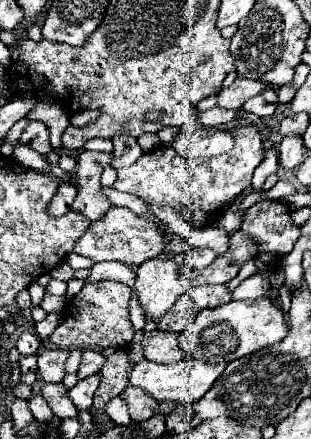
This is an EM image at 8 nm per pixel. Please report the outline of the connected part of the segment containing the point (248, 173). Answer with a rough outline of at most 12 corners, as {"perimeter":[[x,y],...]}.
{"perimeter":[[254,125],[230,153],[184,159],[170,145],[116,169],[114,189],[220,217],[264,159]]}

